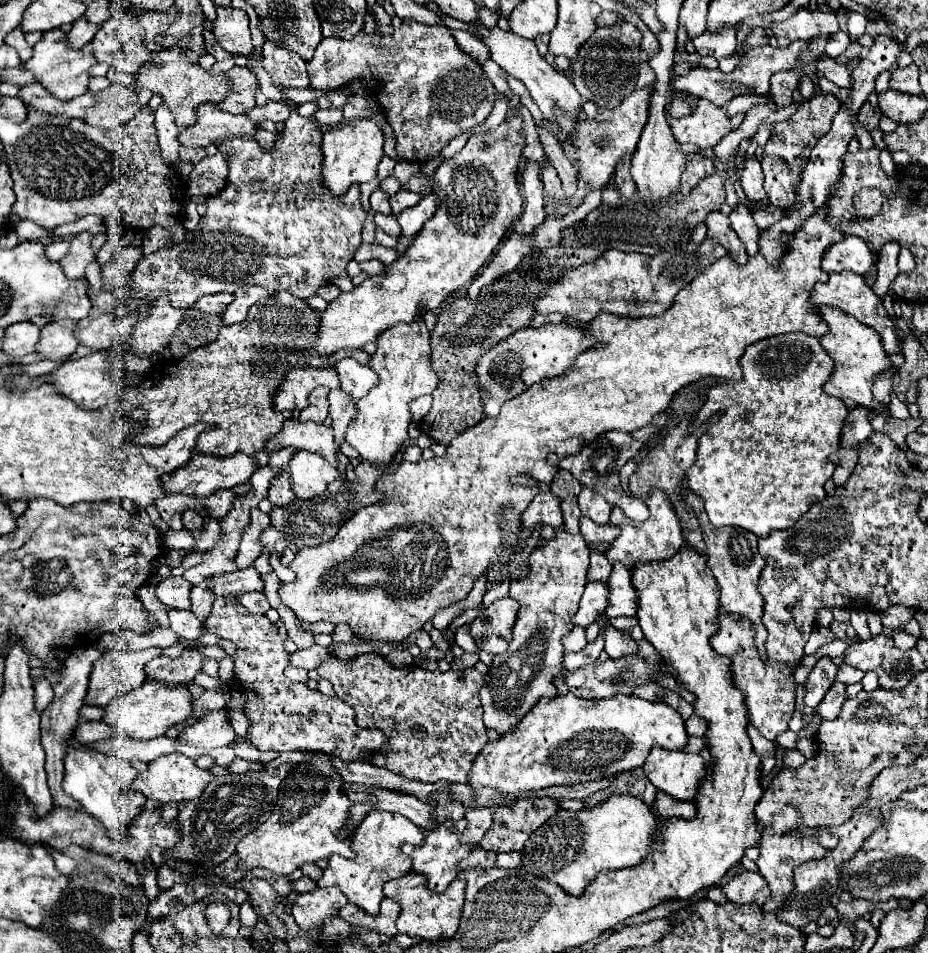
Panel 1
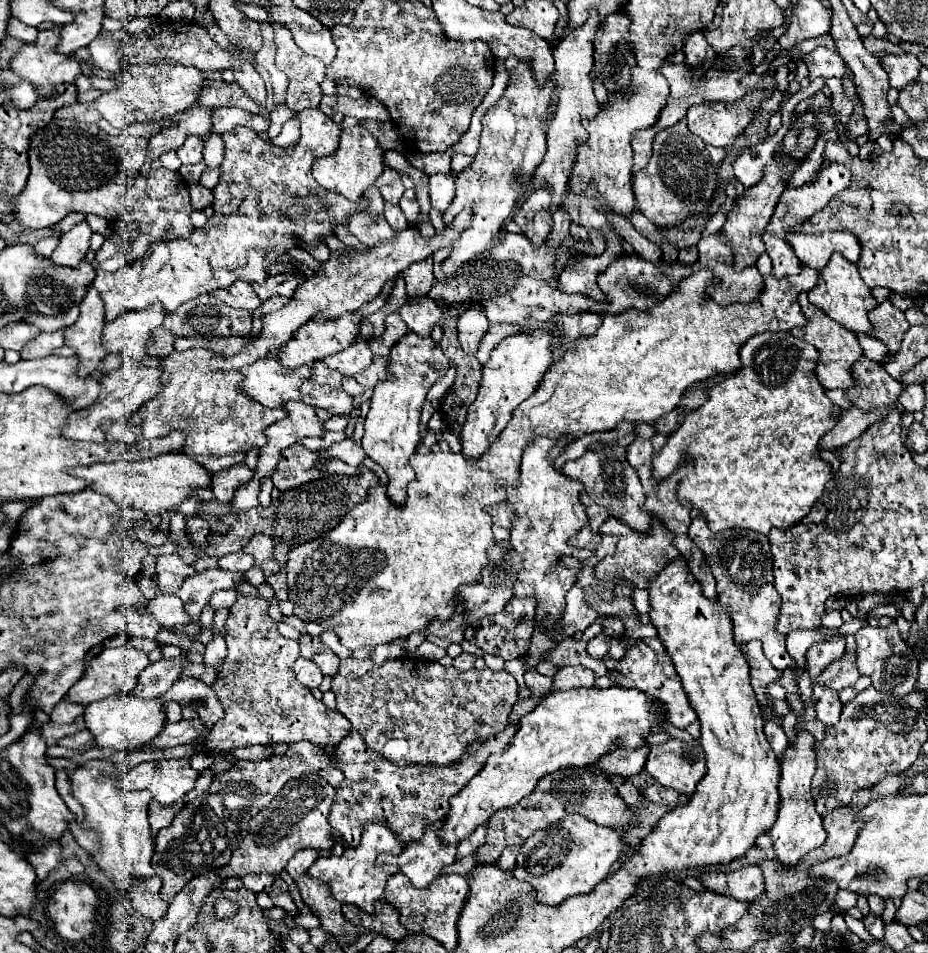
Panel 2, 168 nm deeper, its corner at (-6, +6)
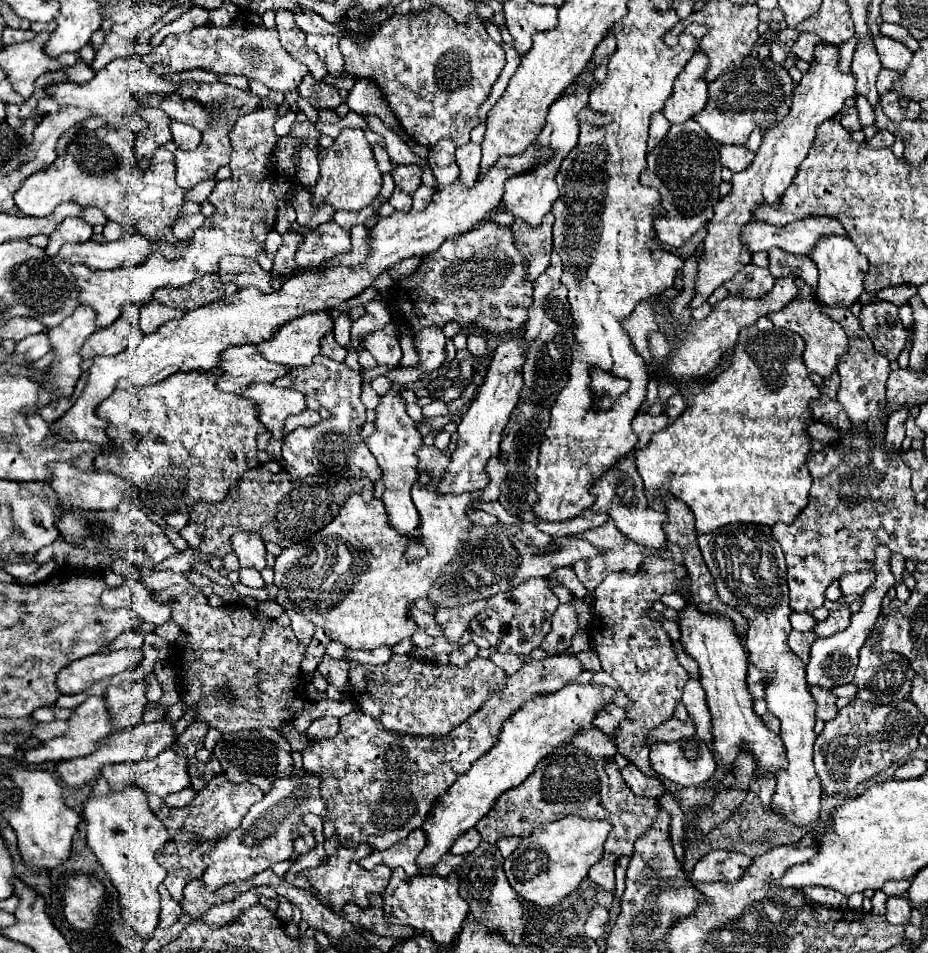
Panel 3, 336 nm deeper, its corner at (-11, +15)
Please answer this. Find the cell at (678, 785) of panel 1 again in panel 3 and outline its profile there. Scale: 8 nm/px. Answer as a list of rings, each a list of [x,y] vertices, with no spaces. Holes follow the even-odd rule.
[[[697,736],[677,742],[661,742],[651,750],[651,768],[665,780],[679,786],[699,786],[715,774],[711,748]]]

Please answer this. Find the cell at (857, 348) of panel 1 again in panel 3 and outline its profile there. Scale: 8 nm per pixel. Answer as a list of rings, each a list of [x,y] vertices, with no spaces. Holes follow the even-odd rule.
[[[795,278],[797,284],[797,296],[793,302],[789,302],[785,308],[781,308],[779,312],[771,312],[767,318],[779,326],[779,328],[789,328],[793,332],[797,332],[803,340],[805,340],[805,352],[803,352],[803,364],[809,368],[809,372],[815,372],[823,378],[827,378],[835,368],[837,368],[837,360],[843,352],[847,352],[847,336],[843,332],[843,328],[839,324],[835,324],[831,318],[827,318],[819,304],[811,298],[811,288],[807,286],[805,280]]]

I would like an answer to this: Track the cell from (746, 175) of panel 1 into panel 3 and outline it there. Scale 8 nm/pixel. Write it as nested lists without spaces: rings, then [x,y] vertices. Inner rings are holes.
[[[721,144],[719,146],[719,162],[725,166],[725,168],[729,168],[731,172],[741,172],[741,170],[745,170],[749,164],[751,164],[751,160],[753,160],[753,152],[743,144],[743,146],[735,146],[735,144],[731,144],[731,146],[727,146],[727,144]]]

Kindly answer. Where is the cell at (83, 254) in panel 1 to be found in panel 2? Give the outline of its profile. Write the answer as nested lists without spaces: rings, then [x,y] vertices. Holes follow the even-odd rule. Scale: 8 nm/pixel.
[[[86,221],[74,225],[68,233],[64,233],[60,237],[60,245],[56,247],[56,251],[52,253],[50,259],[56,265],[76,267],[90,249],[90,237],[92,237],[92,229]]]

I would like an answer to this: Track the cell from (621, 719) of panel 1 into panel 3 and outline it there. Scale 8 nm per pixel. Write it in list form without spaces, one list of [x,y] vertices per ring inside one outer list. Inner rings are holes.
[[[567,684],[557,692],[531,698],[519,712],[503,722],[503,732],[499,732],[497,742],[485,752],[475,764],[457,778],[457,782],[435,800],[433,810],[423,822],[423,832],[427,836],[427,848],[417,856],[419,874],[433,874],[435,864],[443,854],[449,852],[451,844],[469,828],[473,828],[489,810],[491,804],[509,788],[519,786],[537,766],[541,758],[551,754],[553,748],[567,744],[579,730],[593,726],[593,716],[603,704],[611,702],[613,690],[607,686],[593,684]]]

